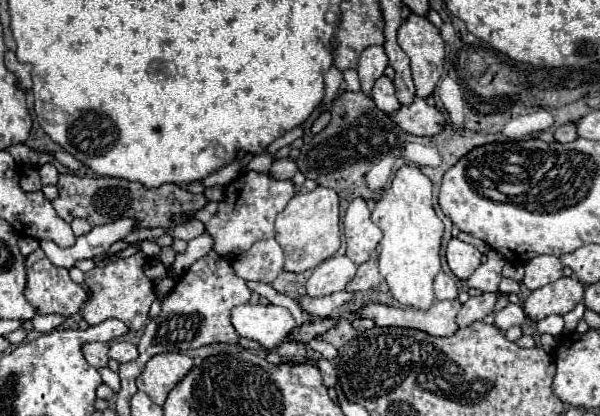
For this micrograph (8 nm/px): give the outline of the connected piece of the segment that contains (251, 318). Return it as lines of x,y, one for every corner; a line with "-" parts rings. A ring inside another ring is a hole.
245,303
231,309
231,323
241,337
255,339
265,347
277,347
295,327
295,319
285,307

